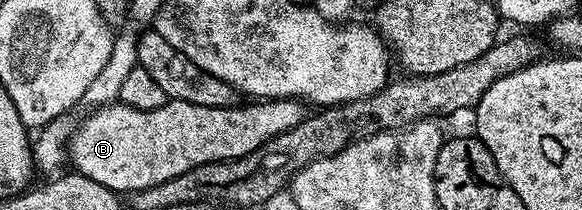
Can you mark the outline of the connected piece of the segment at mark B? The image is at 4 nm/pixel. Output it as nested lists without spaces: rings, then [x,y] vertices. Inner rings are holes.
[[[170,99],[159,109],[143,111],[133,110],[120,101],[108,103],[106,107],[92,110],[88,114],[90,116],[73,129],[67,159],[74,172],[97,181],[109,190],[136,193],[163,181],[171,181],[171,177],[179,177],[179,173],[187,173],[187,169],[243,157],[271,141],[271,137],[279,137],[279,133],[295,129],[295,125],[307,117],[306,108],[296,99],[266,99],[253,105],[257,107],[239,106],[208,108]]]

